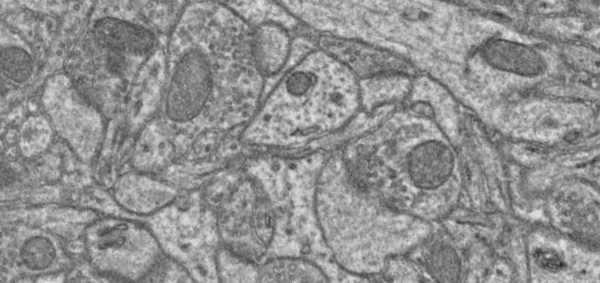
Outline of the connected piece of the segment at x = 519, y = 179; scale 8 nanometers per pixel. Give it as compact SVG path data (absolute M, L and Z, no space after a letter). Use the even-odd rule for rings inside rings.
M506 160L505 167L509 179L512 214L532 226L550 226L546 195L527 195L522 187L525 169L509 160Z

